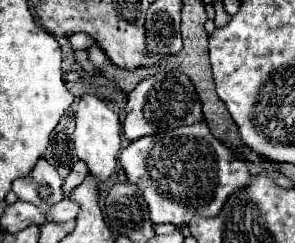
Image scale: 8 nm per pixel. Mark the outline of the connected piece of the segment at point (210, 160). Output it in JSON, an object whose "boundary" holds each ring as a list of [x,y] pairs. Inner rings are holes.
{"boundary":[[[205,123],[141,137],[121,151],[119,163],[127,181],[141,185],[153,223],[187,225],[195,215],[215,217],[233,189],[251,181],[249,167],[215,139]]]}

